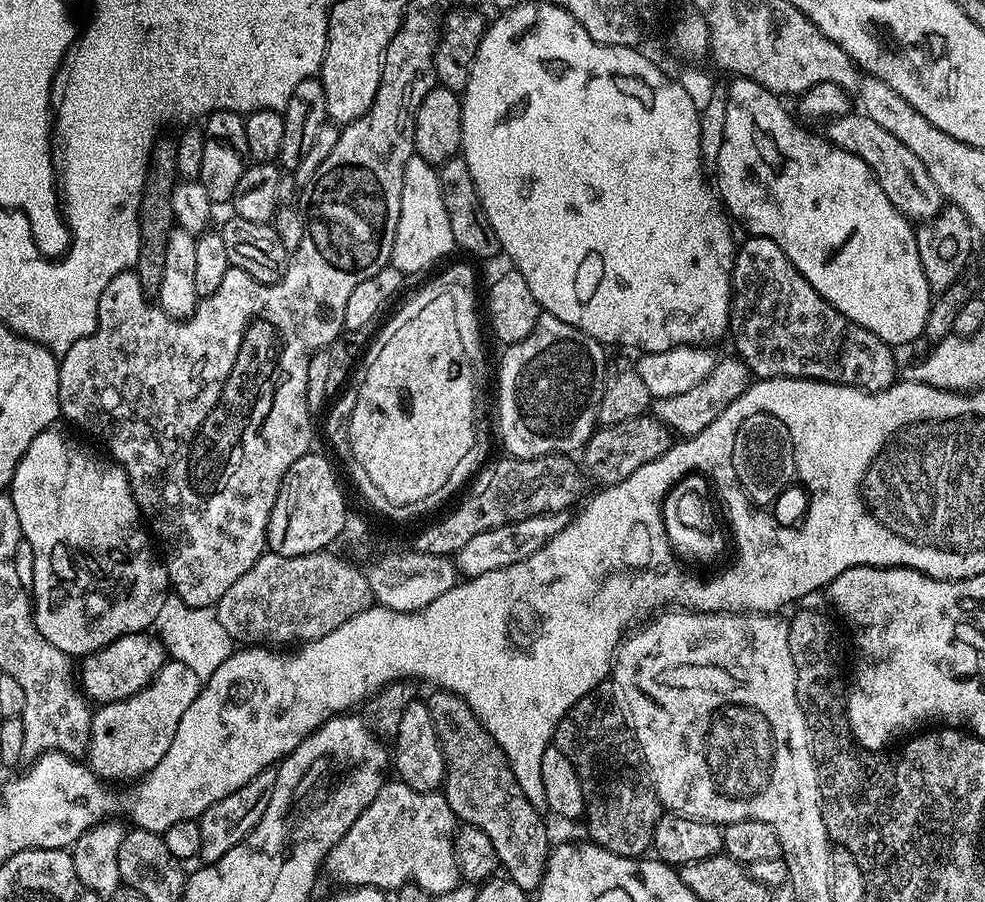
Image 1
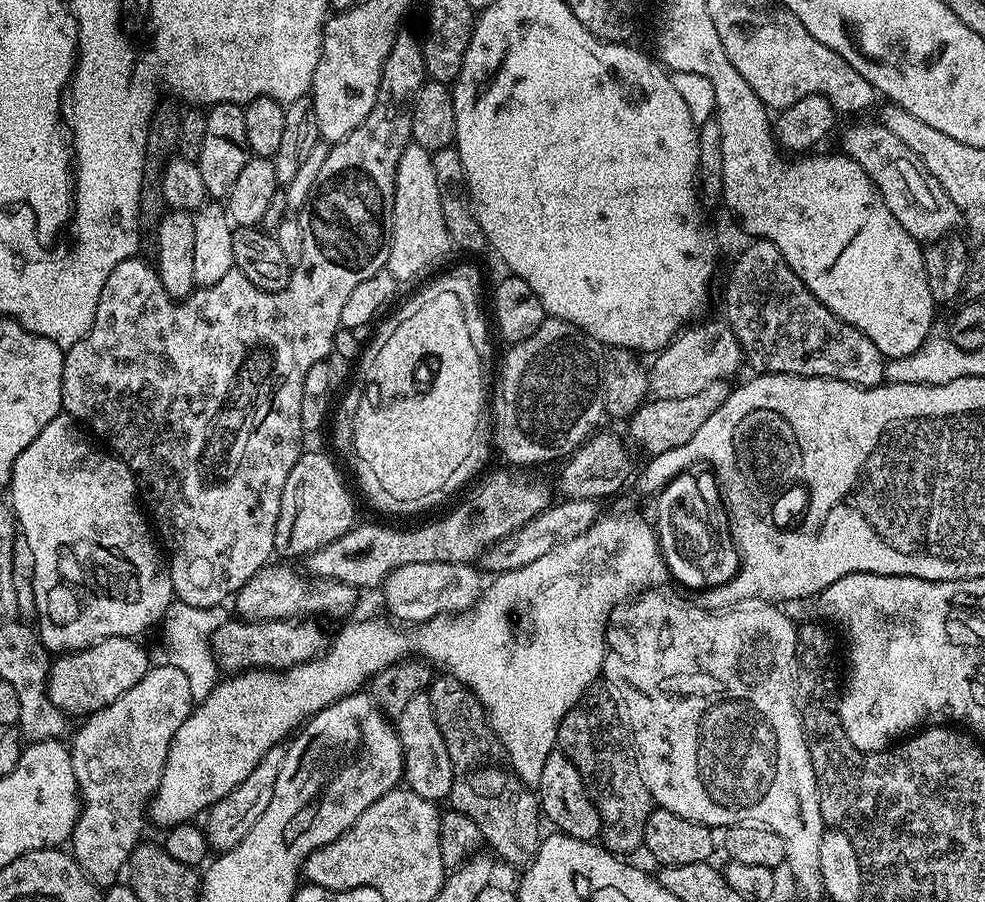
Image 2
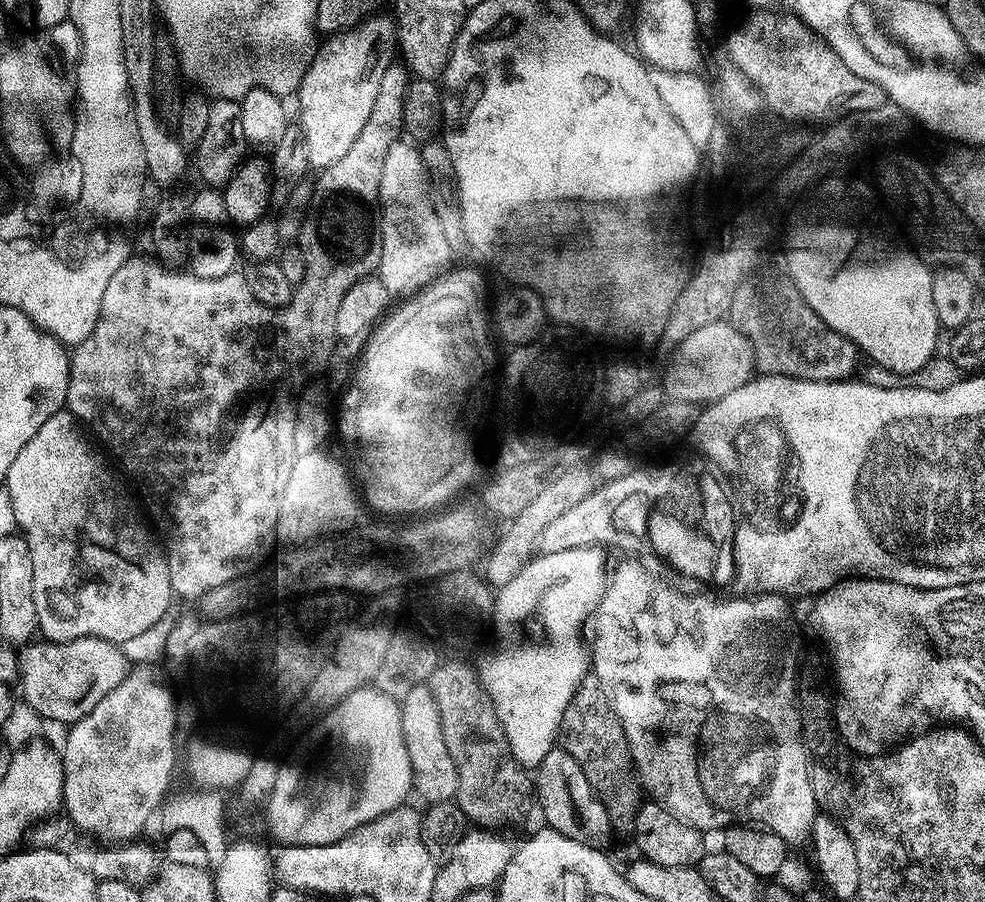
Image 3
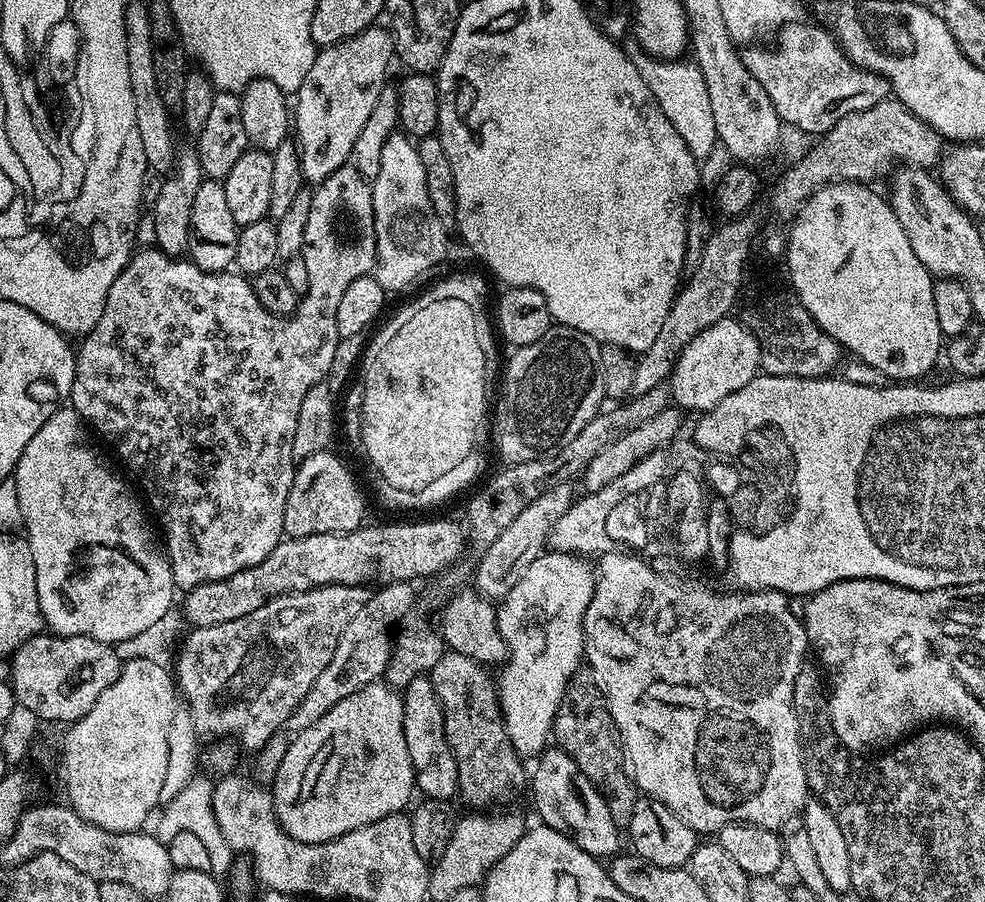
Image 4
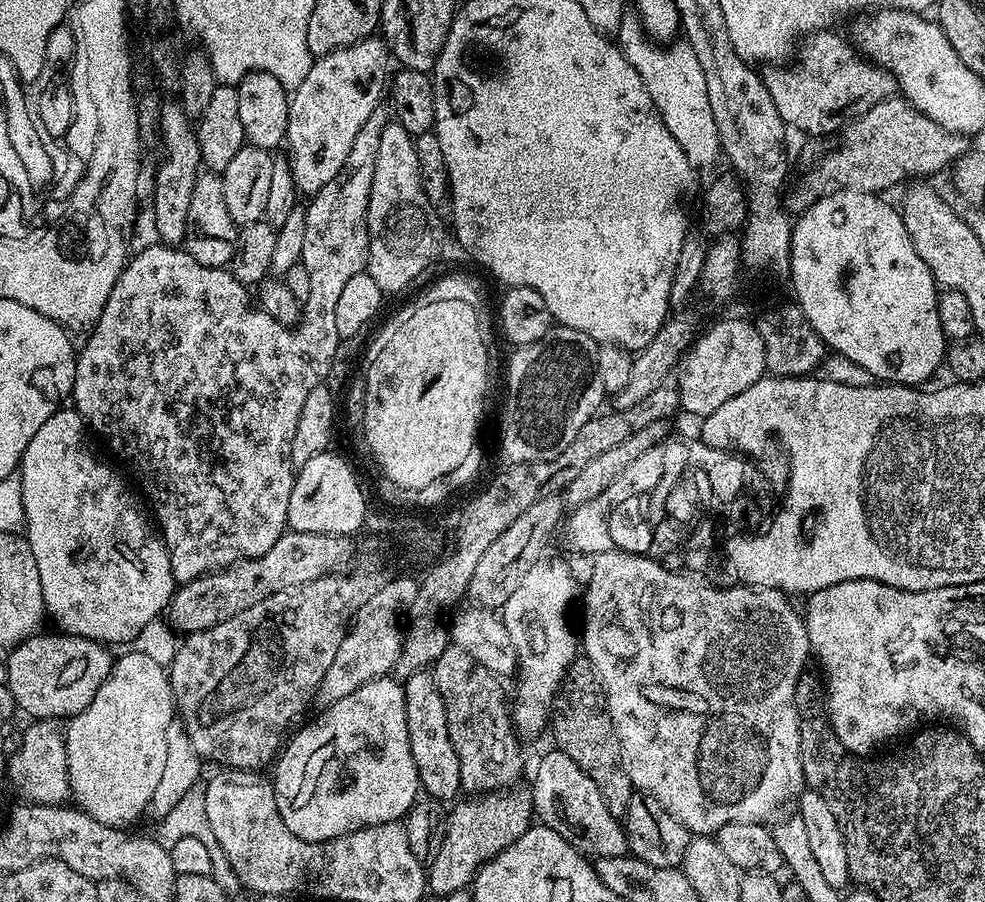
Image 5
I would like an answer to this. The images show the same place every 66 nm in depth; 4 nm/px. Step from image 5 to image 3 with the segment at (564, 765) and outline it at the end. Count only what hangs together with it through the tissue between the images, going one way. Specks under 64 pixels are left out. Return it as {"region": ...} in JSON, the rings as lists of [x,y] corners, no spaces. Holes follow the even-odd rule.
{"region":[[[562,746],[552,748],[550,754],[546,754],[546,758],[542,758],[542,762],[535,768],[534,800],[538,808],[540,804],[543,823],[566,838],[574,838],[574,842],[603,849],[604,843],[613,839],[612,823],[602,802],[594,794],[590,782],[586,782],[582,766],[578,766],[578,762],[574,762],[574,758],[570,758]]]}

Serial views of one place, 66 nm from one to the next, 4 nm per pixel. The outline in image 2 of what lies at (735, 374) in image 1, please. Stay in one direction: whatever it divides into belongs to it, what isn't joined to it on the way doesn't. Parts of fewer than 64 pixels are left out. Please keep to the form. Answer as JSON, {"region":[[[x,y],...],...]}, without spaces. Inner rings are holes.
{"region":[[[722,379],[706,386],[706,390],[698,390],[698,394],[688,395],[687,398],[662,398],[661,400],[649,398],[640,405],[640,409],[635,414],[627,417],[629,436],[627,439],[633,445],[636,443],[648,458],[666,454],[666,450],[674,450],[674,446],[686,446],[686,442],[694,438],[694,433],[700,429],[702,422],[706,422],[706,418],[710,418],[710,414],[714,414],[714,410],[718,410],[722,402],[726,402],[729,391],[729,381]]]}

